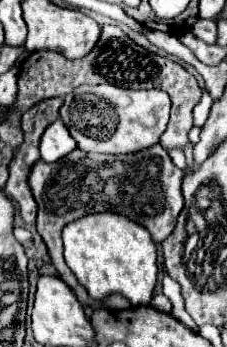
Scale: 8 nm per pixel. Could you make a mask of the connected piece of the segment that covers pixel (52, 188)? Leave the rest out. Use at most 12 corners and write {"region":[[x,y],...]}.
{"region":[[159,145],[131,155],[75,149],[33,165],[37,231],[55,269],[61,229],[89,213],[139,221],[161,243],[183,209],[185,173]]}

